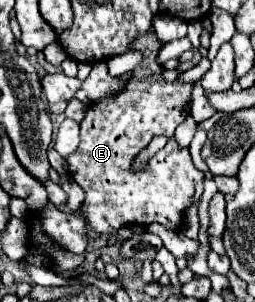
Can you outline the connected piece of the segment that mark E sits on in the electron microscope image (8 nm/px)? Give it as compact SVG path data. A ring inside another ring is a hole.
M149 30L145 36L133 42L133 48L145 54L143 62L133 70L135 76L117 96L103 98L87 108L81 122L81 142L69 162L69 176L83 188L85 202L77 212L63 212L53 204L47 204L39 212L43 232L51 242L63 246L73 254L83 254L88 245L87 226L95 232L115 234L123 226L139 224L149 226L153 222L163 224L169 230L179 230L187 208L195 196L195 180L203 180L201 170L195 168L187 148L175 142L175 128L185 120L189 94L193 84L165 82L161 78L163 68L155 62L157 52L163 44L155 32ZM153 136L167 136L167 144L157 152L147 170L133 174L131 162L141 148L149 144Z

